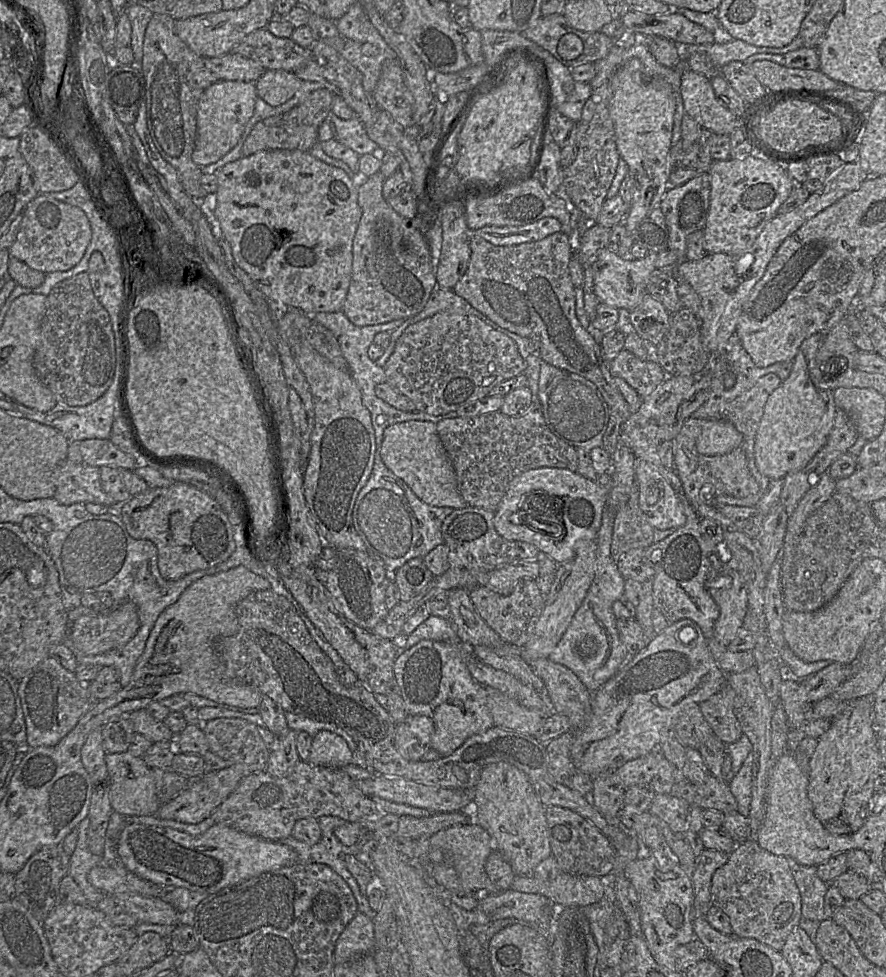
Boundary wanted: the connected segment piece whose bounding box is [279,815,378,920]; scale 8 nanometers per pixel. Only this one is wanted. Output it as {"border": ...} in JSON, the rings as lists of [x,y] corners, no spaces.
{"border":[[[323,816],[317,819],[322,831],[322,837],[319,842],[315,844],[308,844],[304,841],[300,841],[298,839],[295,839],[294,837],[290,836],[283,840],[279,840],[282,843],[288,845],[290,848],[294,850],[294,852],[297,855],[297,864],[312,864],[312,863],[320,863],[325,864],[332,868],[339,876],[341,876],[344,881],[348,884],[350,887],[356,902],[357,902],[357,910],[360,913],[365,914],[366,916],[370,917],[373,920],[373,917],[376,916],[376,913],[378,911],[371,909],[367,896],[366,896],[366,887],[365,889],[359,888],[356,880],[353,878],[351,873],[347,870],[345,859],[348,855],[356,856],[360,852],[371,852],[374,847],[377,844],[377,841],[371,837],[369,834],[369,837],[365,839],[363,842],[352,845],[352,846],[346,846],[342,844],[338,838],[335,836],[335,829],[343,824],[345,824],[347,821],[337,817],[337,816]]]}

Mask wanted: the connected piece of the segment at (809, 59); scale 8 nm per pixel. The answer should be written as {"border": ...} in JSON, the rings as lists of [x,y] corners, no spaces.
{"border":[[[801,47],[785,54],[755,54],[743,63],[751,66],[756,61],[771,61],[787,68],[818,70],[820,61],[816,48]]]}

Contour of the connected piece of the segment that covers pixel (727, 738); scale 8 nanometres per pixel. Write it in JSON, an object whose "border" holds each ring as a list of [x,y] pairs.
{"border":[[[726,677],[726,683],[720,692],[699,705],[713,734],[726,745],[737,741],[742,735],[740,724],[733,712],[734,696]]]}

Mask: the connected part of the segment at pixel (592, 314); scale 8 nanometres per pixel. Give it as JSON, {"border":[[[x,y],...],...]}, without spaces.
{"border":[[[583,267],[584,281],[581,288],[576,291],[576,310],[579,321],[594,337],[597,343],[601,345],[601,341],[605,332],[593,326],[596,317],[599,299],[593,290],[593,269],[592,267]]]}

